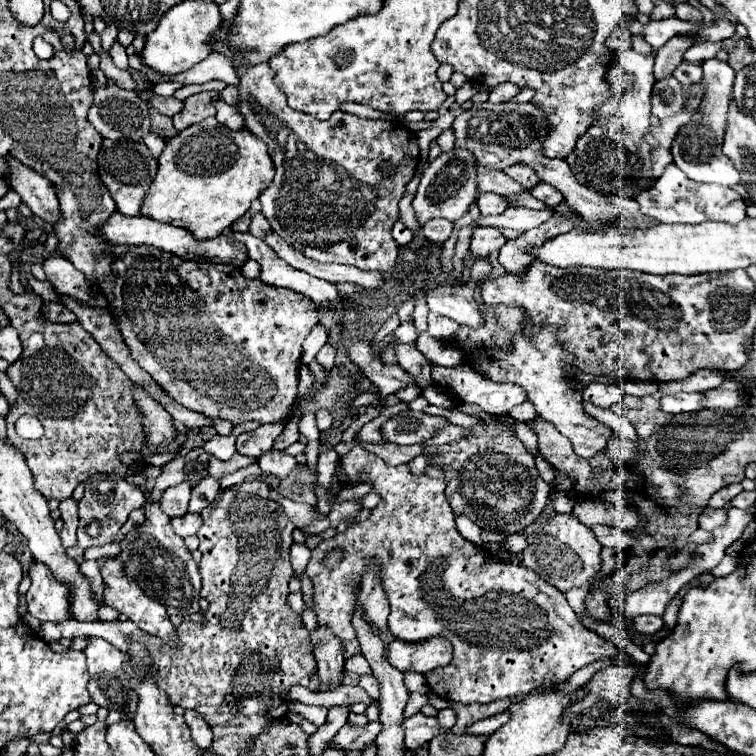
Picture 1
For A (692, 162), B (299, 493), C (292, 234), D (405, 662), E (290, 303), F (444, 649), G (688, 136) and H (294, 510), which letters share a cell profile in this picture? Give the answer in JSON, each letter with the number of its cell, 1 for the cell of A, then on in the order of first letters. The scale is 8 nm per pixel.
{"A":1,"B":2,"C":3,"D":4,"E":5,"F":4,"G":1,"H":6}

